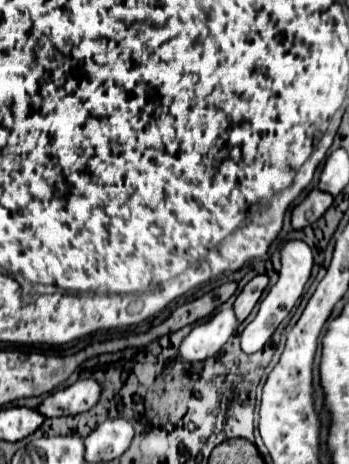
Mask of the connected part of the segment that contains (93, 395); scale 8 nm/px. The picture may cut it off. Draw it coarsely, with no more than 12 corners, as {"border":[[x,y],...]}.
{"border":[[92,378],[56,390],[36,408],[42,416],[74,416],[100,398]]}

